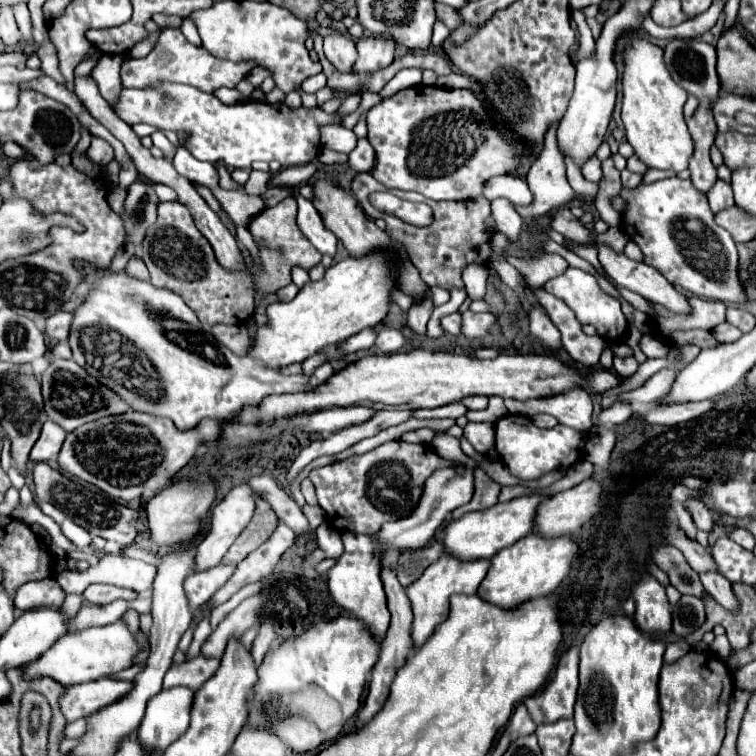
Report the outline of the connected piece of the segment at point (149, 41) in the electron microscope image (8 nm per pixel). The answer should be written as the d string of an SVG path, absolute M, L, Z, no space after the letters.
M160 27L160 31L158 33L150 33L148 37L146 37L146 41L140 41L138 45L134 45L134 49L130 49L130 57L134 57L134 59L138 59L138 57L146 57L150 51L152 51L152 47L156 45L156 41L158 41L158 35L164 31L164 27Z

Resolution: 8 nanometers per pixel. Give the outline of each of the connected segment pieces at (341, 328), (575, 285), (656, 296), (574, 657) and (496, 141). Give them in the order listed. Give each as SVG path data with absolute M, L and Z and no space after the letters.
M378 251L362 259L348 257L330 265L322 281L308 281L292 301L270 303L266 307L268 321L258 325L250 337L248 355L270 369L282 369L378 325L388 313L390 289L396 287L392 271L386 267L388 259Z
M568 267L560 277L556 279L550 279L544 289L552 295L556 295L558 299L562 299L576 315L576 319L580 323L588 323L588 325L594 325L596 327L596 333L606 339L608 343L622 343L626 341L626 335L628 335L628 321L622 313L622 305L616 297L604 293L596 281L594 275L586 273L586 271L580 271L580 269L574 269L574 267Z
M600 245L598 259L604 271L622 287L642 295L650 303L658 303L674 313L690 313L688 297L676 291L654 267L628 259L624 253L618 255L612 249Z
M572 645L566 649L556 663L556 669L550 681L536 691L534 695L524 699L528 713L534 723L552 723L556 719L570 719L574 713L578 691L578 647Z
M424 85L398 91L368 111L366 124L376 155L372 175L388 189L418 191L434 201L466 201L482 193L486 179L518 165L516 145L490 125L482 101L470 89Z

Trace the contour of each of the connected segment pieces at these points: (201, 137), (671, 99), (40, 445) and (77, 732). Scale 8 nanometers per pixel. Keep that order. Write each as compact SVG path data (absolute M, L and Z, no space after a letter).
M166 81L162 85L150 85L150 89L124 89L114 111L128 125L148 123L162 131L182 133L186 137L186 149L198 161L222 161L230 169L250 169L254 161L278 161L282 167L312 163L320 151L320 127L342 123L346 117L330 115L320 107L290 109L286 103L272 105L252 99L226 105L212 93Z
M632 37L622 53L622 61L622 121L626 139L634 147L634 153L654 169L688 169L688 159L694 149L692 137L682 117L682 107L688 99L688 93L666 71L662 49L646 39Z
M46 421L42 427L42 435L36 441L36 445L30 451L30 461L38 463L38 461L50 461L58 455L62 443L66 439L66 431L62 427L58 427L54 421Z
M78 719L72 723L68 723L65 728L67 738L78 738L86 732L86 720Z

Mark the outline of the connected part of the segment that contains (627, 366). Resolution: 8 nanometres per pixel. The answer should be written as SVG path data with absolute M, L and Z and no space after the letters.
M614 357L614 369L620 377L632 377L638 371L638 361L634 357L626 357L626 359Z

